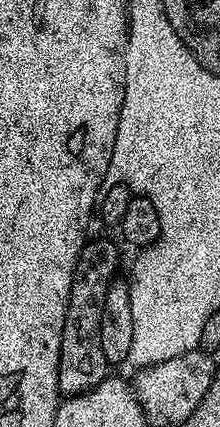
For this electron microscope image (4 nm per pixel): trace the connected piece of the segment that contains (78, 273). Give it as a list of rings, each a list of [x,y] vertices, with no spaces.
[[[88,239],[73,274],[59,355],[59,391],[64,397],[93,390],[109,375],[109,362],[101,351],[101,314],[109,286],[117,279],[119,248],[111,240]]]

